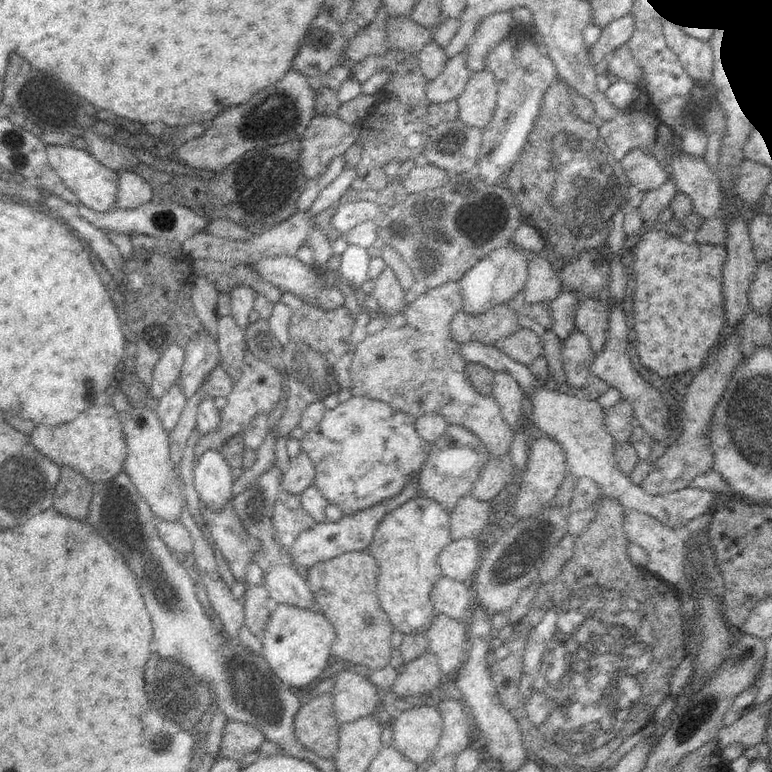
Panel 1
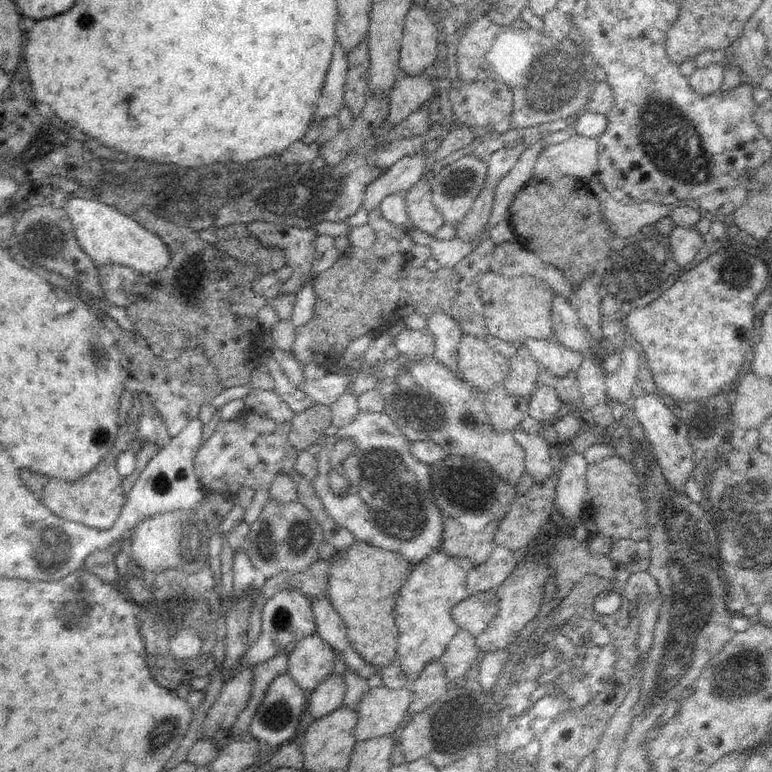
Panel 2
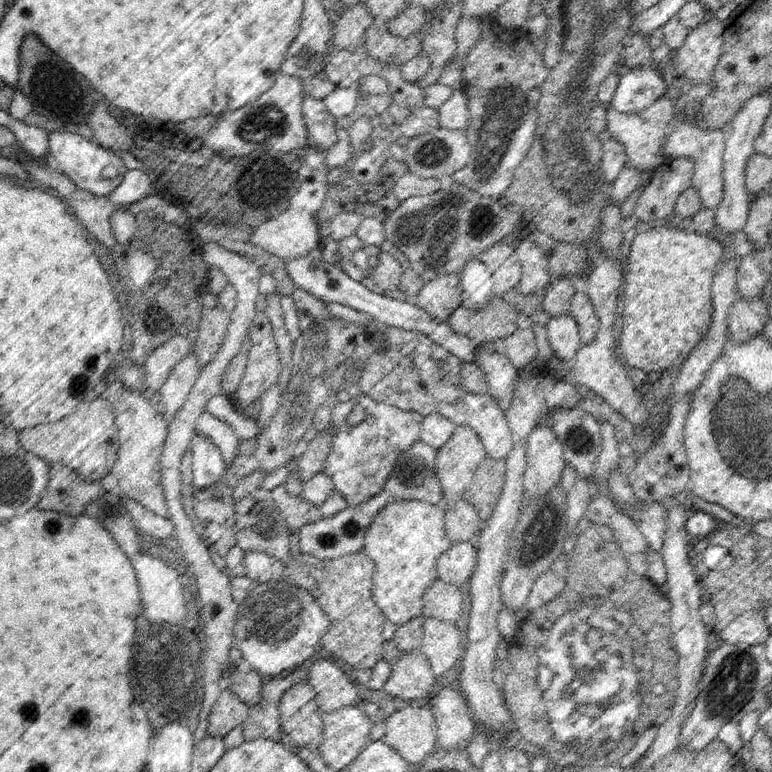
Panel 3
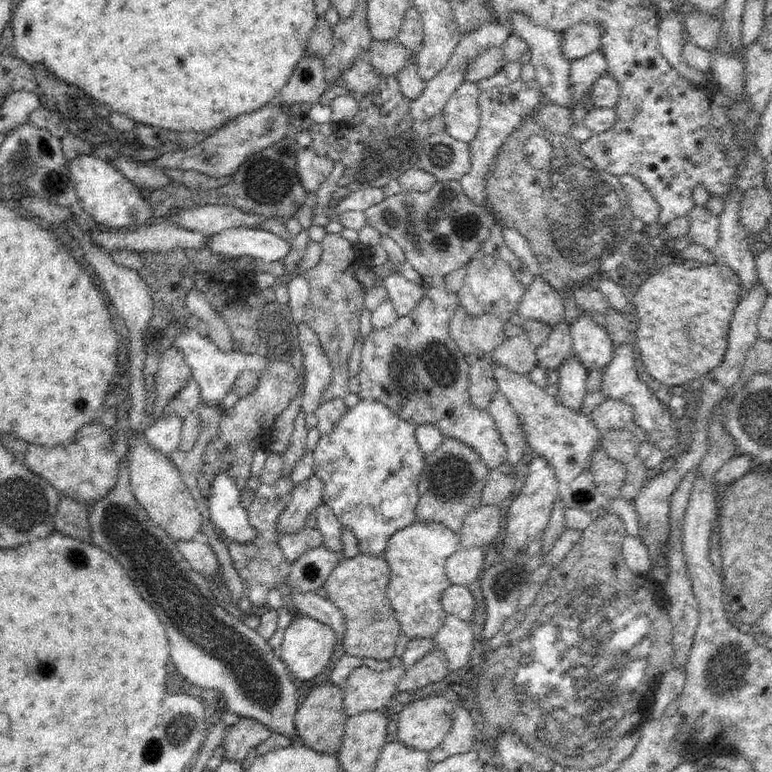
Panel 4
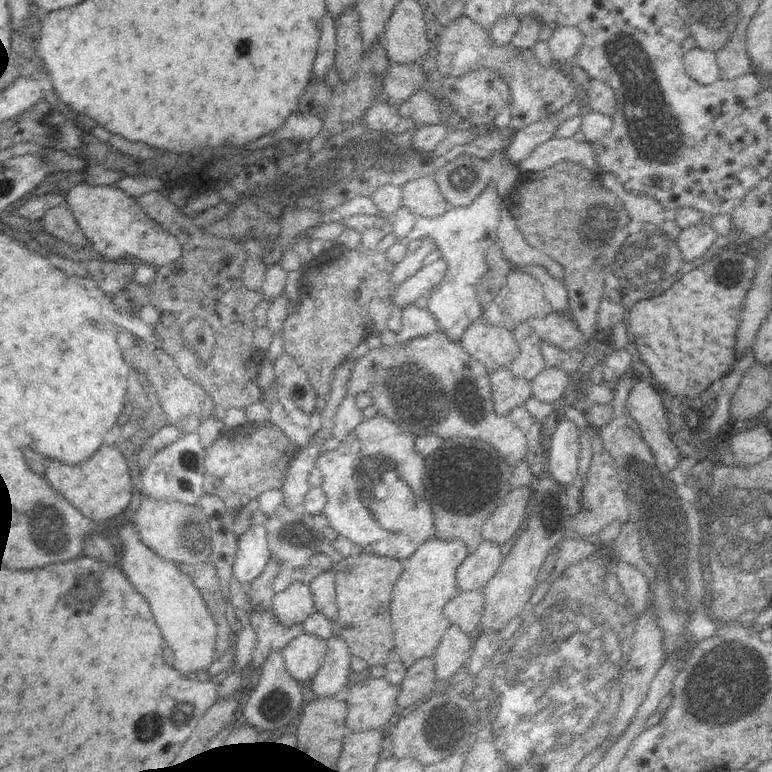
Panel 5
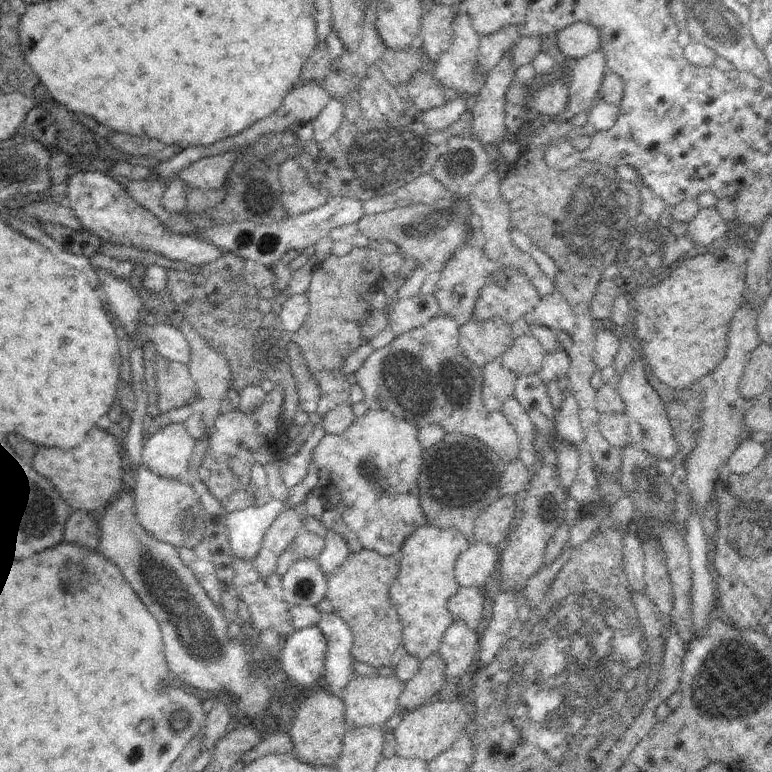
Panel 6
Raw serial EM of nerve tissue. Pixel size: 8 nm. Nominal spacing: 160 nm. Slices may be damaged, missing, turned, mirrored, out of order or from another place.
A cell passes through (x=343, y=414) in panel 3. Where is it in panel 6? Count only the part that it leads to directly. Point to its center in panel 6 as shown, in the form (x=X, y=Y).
(x=371, y=474)

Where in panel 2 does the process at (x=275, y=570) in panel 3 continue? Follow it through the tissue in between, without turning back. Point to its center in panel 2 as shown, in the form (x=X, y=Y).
(x=328, y=697)

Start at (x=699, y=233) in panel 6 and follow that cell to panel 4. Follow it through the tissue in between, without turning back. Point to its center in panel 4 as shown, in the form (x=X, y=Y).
(x=705, y=225)

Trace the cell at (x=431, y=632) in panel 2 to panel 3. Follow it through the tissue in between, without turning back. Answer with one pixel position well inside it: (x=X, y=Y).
(x=404, y=541)

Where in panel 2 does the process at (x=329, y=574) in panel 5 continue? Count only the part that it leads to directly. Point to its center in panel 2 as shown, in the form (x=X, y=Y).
(x=329, y=626)

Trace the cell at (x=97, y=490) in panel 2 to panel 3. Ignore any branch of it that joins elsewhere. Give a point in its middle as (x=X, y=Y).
(x=84, y=438)

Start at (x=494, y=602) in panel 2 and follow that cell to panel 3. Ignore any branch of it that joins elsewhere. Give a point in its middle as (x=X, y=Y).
(x=443, y=603)

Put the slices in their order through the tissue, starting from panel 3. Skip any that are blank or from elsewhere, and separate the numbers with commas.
3, 1, 4, 6, 5, 2

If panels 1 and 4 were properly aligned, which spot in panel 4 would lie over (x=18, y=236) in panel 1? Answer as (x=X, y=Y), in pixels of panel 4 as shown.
(x=18, y=240)

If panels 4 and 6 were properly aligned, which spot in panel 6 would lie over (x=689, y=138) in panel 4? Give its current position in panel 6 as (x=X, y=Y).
(x=693, y=127)

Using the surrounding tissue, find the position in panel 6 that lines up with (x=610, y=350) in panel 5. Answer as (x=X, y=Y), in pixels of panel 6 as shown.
(x=608, y=348)

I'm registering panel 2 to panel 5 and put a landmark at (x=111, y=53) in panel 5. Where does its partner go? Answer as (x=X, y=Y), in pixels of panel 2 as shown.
(x=96, y=54)

